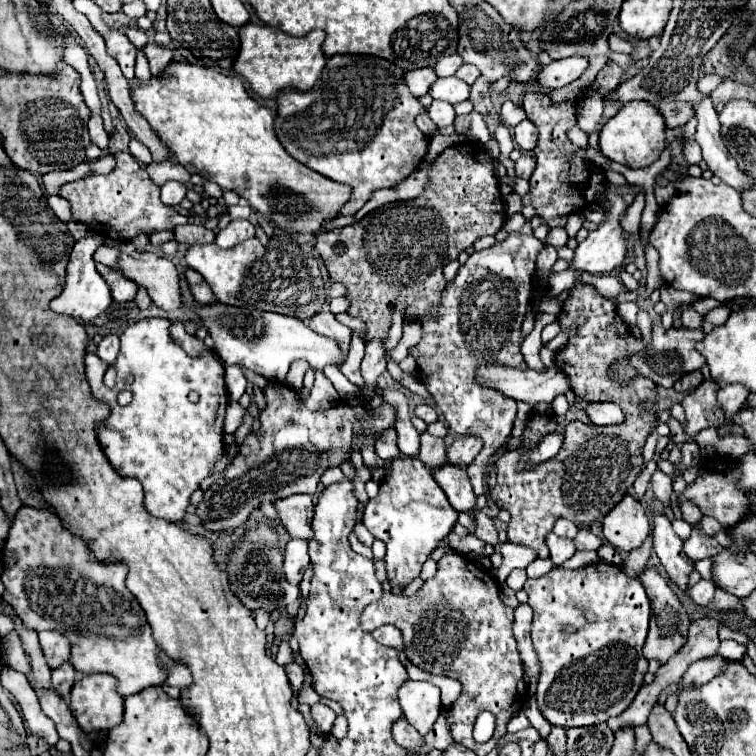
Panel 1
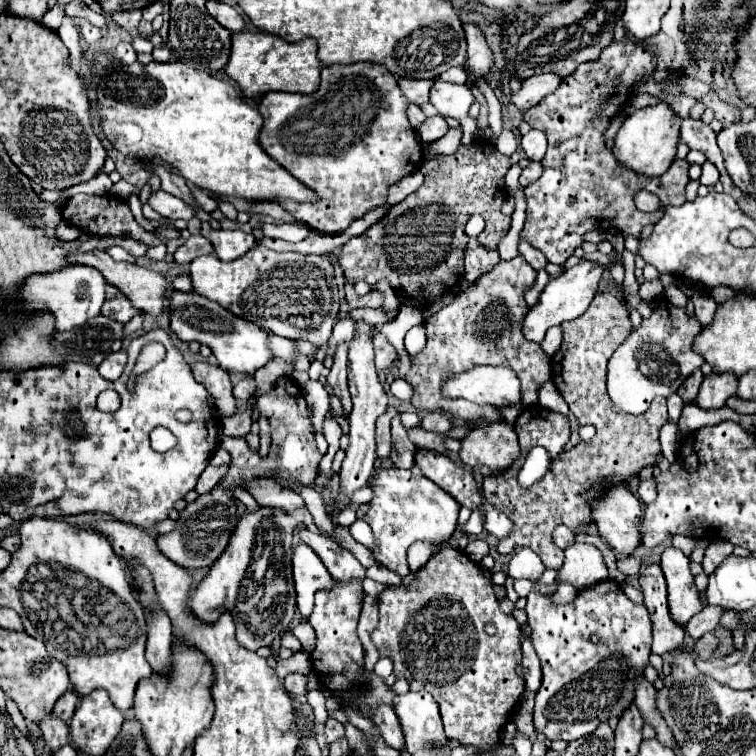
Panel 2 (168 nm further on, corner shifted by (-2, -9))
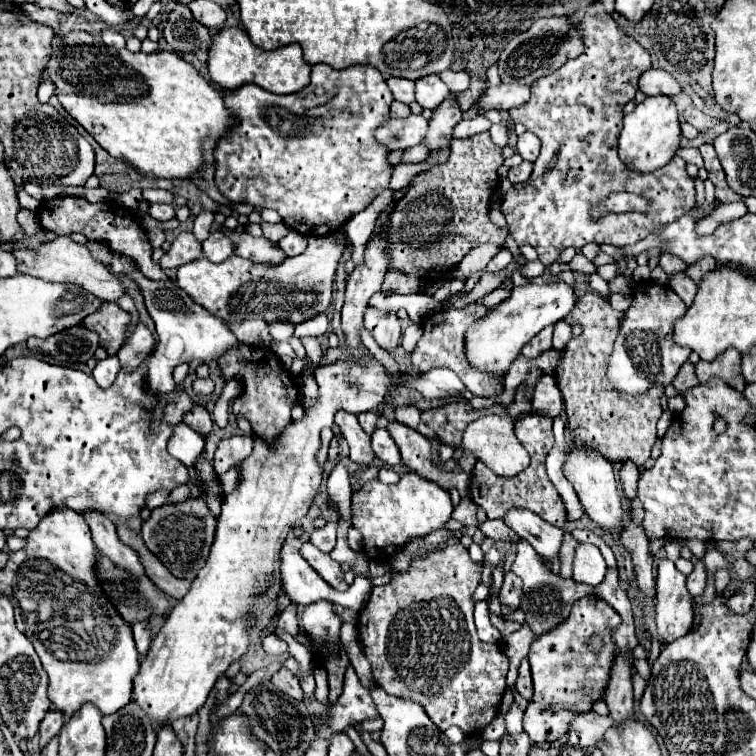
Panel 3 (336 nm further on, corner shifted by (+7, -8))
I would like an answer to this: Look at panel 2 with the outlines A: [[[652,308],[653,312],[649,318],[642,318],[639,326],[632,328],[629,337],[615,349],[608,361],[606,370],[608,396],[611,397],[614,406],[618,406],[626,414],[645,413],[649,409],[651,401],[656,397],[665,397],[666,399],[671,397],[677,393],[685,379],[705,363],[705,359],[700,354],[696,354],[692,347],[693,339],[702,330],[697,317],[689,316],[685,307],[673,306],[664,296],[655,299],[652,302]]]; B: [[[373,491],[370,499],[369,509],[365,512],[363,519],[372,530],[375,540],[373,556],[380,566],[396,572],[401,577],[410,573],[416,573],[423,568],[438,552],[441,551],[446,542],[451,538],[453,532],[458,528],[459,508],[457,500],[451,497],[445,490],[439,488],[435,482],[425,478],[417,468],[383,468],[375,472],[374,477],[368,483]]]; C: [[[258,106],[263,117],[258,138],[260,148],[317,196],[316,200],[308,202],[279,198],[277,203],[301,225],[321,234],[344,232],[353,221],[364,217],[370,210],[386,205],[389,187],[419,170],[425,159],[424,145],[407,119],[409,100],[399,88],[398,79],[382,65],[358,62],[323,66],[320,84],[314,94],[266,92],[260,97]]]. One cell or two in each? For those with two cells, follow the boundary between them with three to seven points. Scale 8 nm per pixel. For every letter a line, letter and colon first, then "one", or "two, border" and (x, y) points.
A: one
B: two, border (445, 542), (415, 541), (406, 552), (406, 561), (410, 572)
C: one

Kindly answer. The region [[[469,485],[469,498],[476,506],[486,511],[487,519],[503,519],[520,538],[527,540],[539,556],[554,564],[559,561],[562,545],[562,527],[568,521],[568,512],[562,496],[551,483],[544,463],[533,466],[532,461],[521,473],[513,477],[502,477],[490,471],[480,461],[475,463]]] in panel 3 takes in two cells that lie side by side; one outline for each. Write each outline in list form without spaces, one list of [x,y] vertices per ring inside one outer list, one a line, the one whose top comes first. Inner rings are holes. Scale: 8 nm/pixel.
[[[480,461],[475,463],[475,469],[472,470],[469,485],[469,498],[476,506],[482,507],[486,511],[487,519],[503,519],[508,510],[528,509],[539,515],[544,521],[548,521],[555,527],[562,528],[568,521],[568,512],[562,496],[551,483],[544,463],[533,466],[532,461],[521,473],[513,477],[502,477],[490,471],[486,465]]]
[[[511,509],[504,517],[504,523],[520,538],[527,540],[539,556],[554,564],[559,561],[563,531],[528,509]]]

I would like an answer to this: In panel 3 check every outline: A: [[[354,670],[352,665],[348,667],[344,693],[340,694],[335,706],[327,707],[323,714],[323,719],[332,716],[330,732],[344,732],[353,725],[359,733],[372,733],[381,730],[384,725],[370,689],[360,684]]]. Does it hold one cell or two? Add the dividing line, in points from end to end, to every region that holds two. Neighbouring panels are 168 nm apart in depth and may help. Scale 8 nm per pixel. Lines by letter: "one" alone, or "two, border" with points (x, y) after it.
A: two, border (379, 717), (365, 720), (352, 724)

